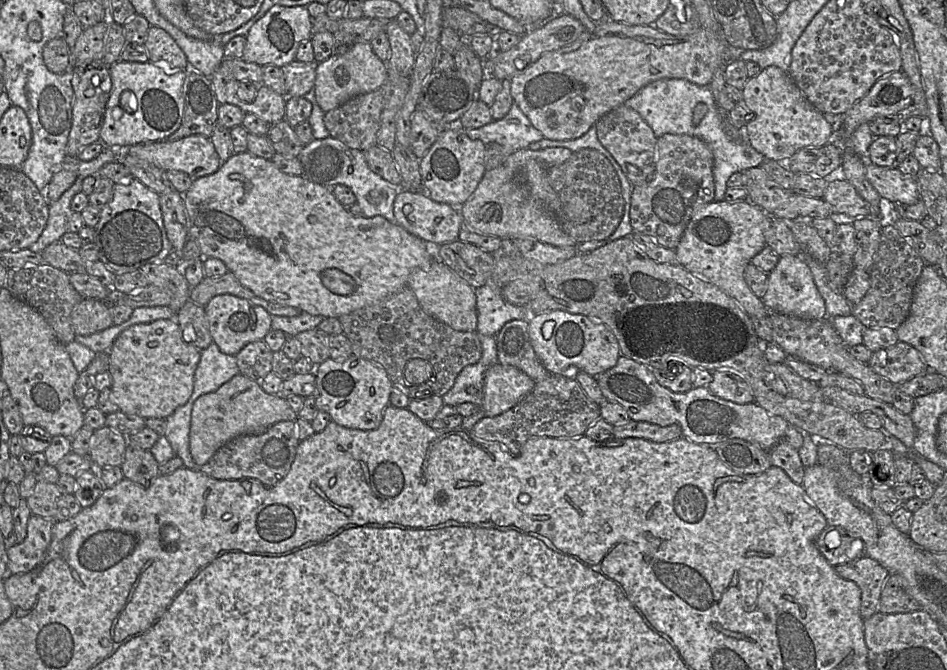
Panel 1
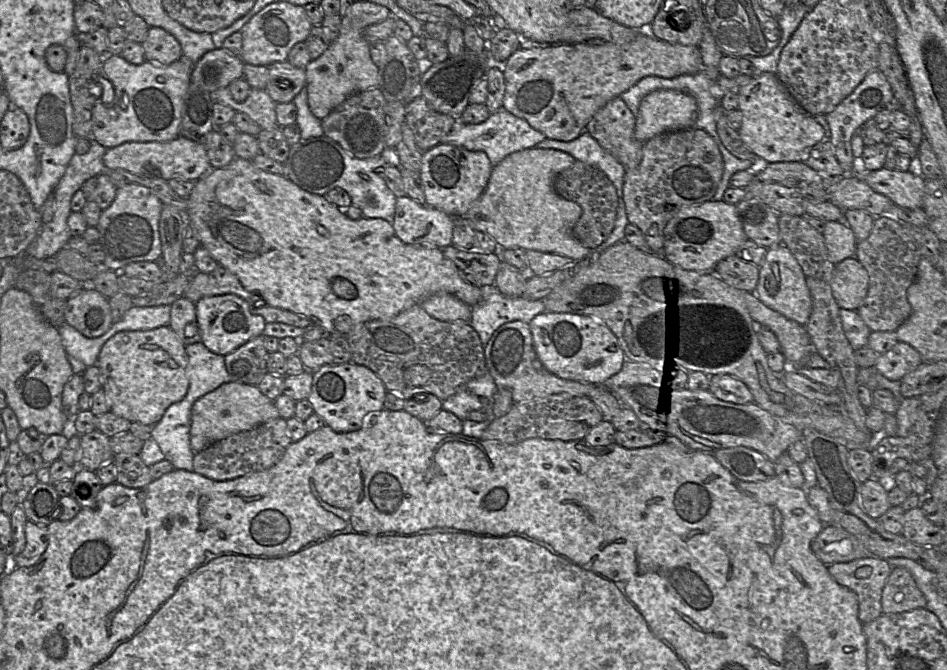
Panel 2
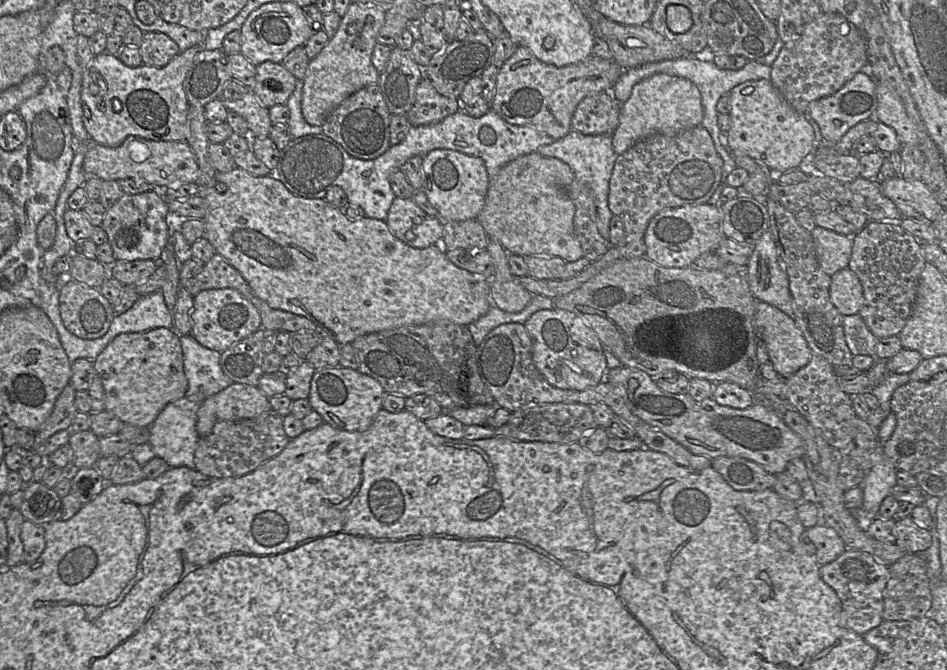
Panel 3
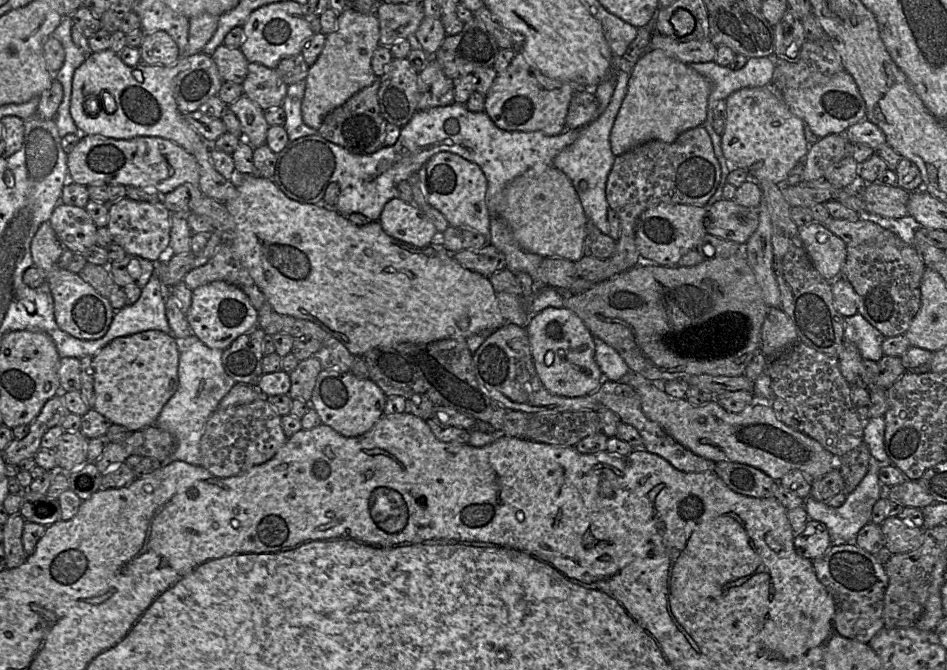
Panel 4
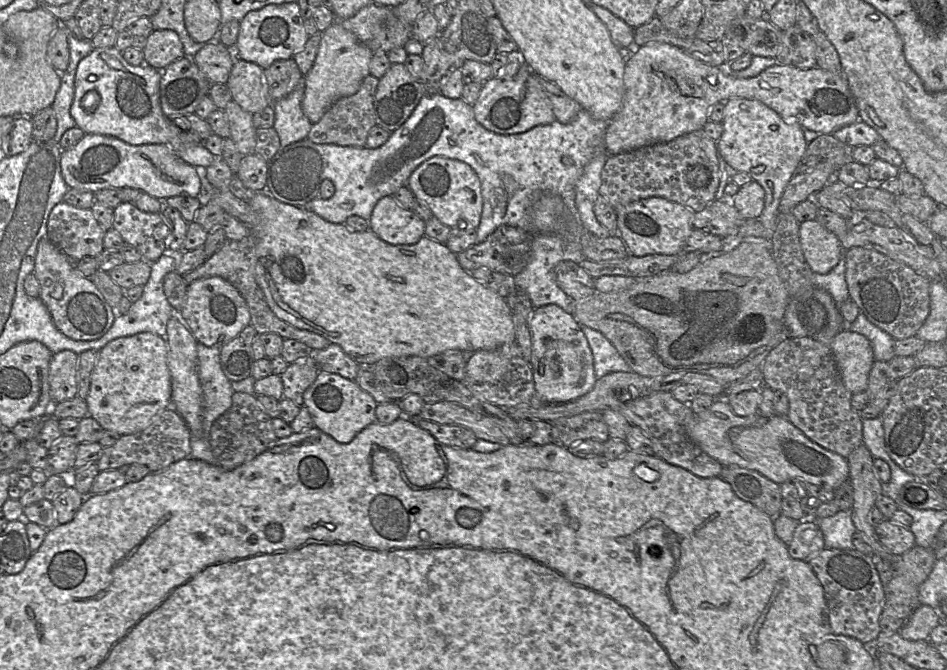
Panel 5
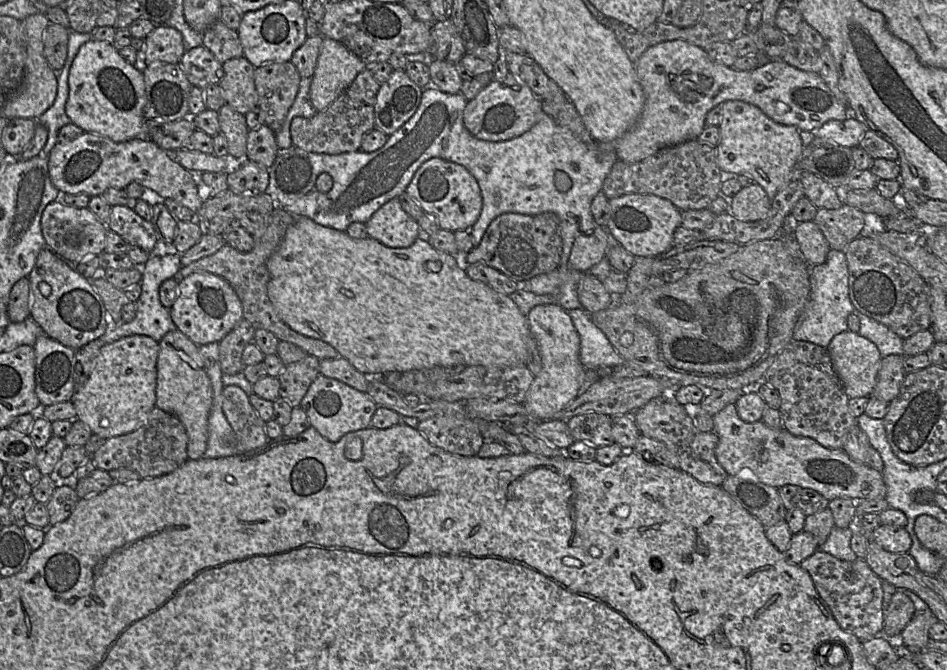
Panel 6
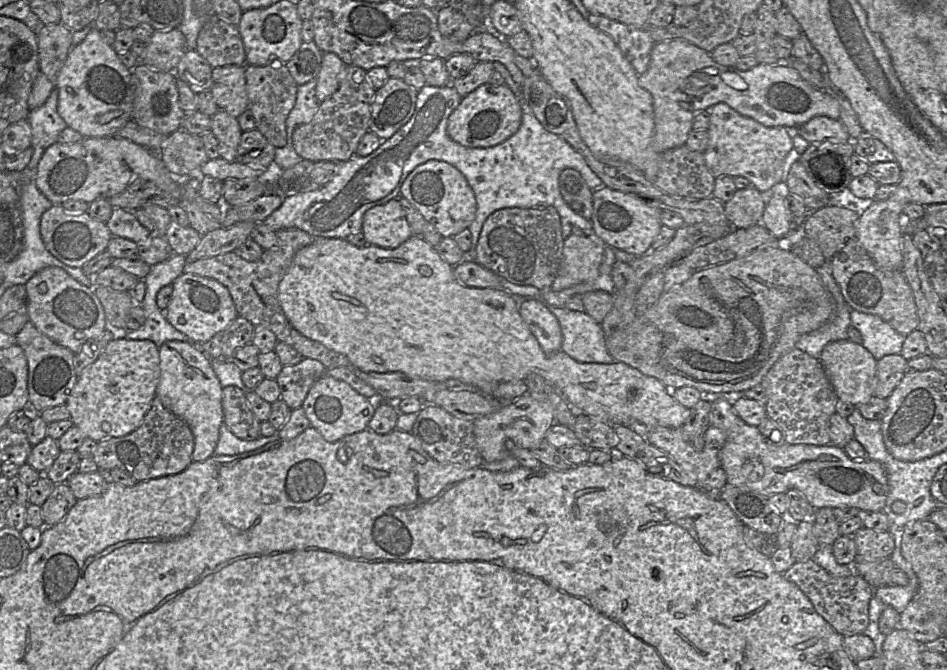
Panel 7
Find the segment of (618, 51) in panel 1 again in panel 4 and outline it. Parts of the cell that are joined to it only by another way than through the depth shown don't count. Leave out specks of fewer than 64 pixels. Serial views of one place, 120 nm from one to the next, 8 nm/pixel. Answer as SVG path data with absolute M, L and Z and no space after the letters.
M522 51L516 52L510 65L506 70L499 73L485 98L485 113L491 118L495 125L506 131L540 131L548 136L555 136L562 133L566 127L566 116L570 102L578 91L593 90L585 89L582 86L571 85L543 75L525 57Z

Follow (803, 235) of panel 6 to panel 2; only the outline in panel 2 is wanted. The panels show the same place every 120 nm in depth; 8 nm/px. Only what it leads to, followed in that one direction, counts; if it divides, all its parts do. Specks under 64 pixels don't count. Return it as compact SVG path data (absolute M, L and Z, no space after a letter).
M839 221L826 222L823 237L828 259L833 264L855 257L858 242L848 224Z

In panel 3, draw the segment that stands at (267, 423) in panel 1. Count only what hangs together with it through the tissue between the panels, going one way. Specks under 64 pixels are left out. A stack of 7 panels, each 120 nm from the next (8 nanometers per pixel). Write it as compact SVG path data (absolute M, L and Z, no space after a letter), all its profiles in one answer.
M233 383L204 400L197 411L196 429L202 438L220 421L254 418L270 408L269 398L257 386Z

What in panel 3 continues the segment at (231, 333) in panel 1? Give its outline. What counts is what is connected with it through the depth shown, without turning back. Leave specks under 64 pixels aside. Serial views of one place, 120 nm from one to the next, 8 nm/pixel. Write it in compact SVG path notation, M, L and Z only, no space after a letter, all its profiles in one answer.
M209 289L201 291L194 297L191 335L206 348L222 353L261 328L260 313L235 289Z

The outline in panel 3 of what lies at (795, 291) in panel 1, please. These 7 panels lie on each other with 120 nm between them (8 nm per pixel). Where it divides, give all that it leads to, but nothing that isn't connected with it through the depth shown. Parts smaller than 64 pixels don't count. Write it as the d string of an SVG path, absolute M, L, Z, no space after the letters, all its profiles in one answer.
M769 228L754 245L747 266L747 280L757 299L777 307L794 319L788 275Z

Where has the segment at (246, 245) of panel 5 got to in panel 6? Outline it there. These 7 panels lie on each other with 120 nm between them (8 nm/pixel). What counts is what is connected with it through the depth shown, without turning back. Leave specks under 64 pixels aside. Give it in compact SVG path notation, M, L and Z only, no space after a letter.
M276 205L266 217L265 232L254 238L254 247L247 253L239 252L230 245L225 244L216 253L201 258L187 266L181 267L178 272L178 279L185 278L194 273L212 273L226 280L239 297L243 318L247 320L255 329L263 329L273 333L279 341L290 342L300 347L306 354L314 356L319 360L335 359L338 352L328 343L304 336L292 330L275 313L273 305L268 296L268 283L270 280L267 269L267 261L280 245L287 228L294 223L295 217L286 212L283 207Z

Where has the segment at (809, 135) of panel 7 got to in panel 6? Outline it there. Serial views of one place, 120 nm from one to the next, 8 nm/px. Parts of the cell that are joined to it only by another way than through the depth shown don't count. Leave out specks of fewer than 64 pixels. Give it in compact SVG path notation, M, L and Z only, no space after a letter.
M849 116L845 120L830 120L810 132L814 137L825 138L838 145L854 148L859 146L867 130L866 125L859 122L854 116Z

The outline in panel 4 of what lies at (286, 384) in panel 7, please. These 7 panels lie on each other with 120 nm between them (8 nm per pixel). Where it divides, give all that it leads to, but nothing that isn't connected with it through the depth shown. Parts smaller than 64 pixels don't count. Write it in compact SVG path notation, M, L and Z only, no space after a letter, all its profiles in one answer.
M313 356L300 361L289 373L291 386L288 395L291 399L303 400L310 404L317 377L322 370L319 360Z

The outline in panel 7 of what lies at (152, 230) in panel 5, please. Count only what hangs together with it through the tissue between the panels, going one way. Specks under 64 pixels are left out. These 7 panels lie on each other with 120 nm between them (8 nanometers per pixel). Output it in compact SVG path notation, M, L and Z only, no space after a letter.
M113 208L106 225L112 237L123 237L137 244L147 241L153 235L138 221L134 211L123 208Z

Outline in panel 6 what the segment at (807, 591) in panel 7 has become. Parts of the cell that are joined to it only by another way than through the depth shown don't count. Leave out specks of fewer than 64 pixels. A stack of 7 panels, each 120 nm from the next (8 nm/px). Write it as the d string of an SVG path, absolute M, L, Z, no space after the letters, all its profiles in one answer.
M820 549L800 564L806 570L819 596L826 603L839 627L865 641L882 634L884 612L882 579L864 559L840 560Z

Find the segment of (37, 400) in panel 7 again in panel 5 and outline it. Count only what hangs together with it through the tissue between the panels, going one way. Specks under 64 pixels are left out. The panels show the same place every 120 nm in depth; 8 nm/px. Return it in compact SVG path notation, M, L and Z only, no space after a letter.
M63 350L52 355L49 366L52 403L60 403L77 396L78 356L70 350Z

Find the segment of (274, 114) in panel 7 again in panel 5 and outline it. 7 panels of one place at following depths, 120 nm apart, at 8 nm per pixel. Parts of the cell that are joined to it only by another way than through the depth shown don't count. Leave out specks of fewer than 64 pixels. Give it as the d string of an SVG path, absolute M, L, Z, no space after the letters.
M293 58L273 62L264 69L264 75L273 103L291 93L304 78Z

